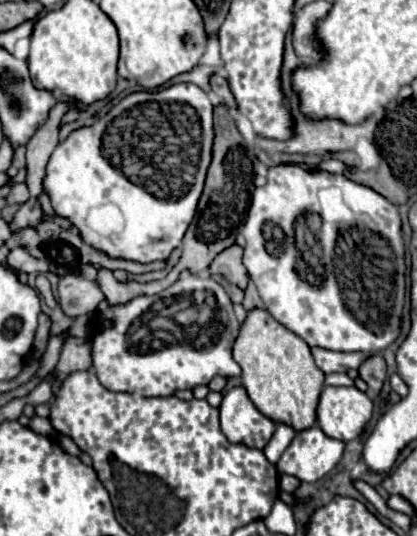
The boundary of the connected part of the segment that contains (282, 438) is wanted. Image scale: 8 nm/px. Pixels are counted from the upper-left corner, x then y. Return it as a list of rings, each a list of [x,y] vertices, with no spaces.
[[[277,424],[277,432],[273,434],[269,446],[265,446],[265,456],[269,458],[269,462],[277,462],[283,454],[283,450],[289,446],[289,442],[293,440],[295,436],[295,430],[289,426],[289,424]]]

